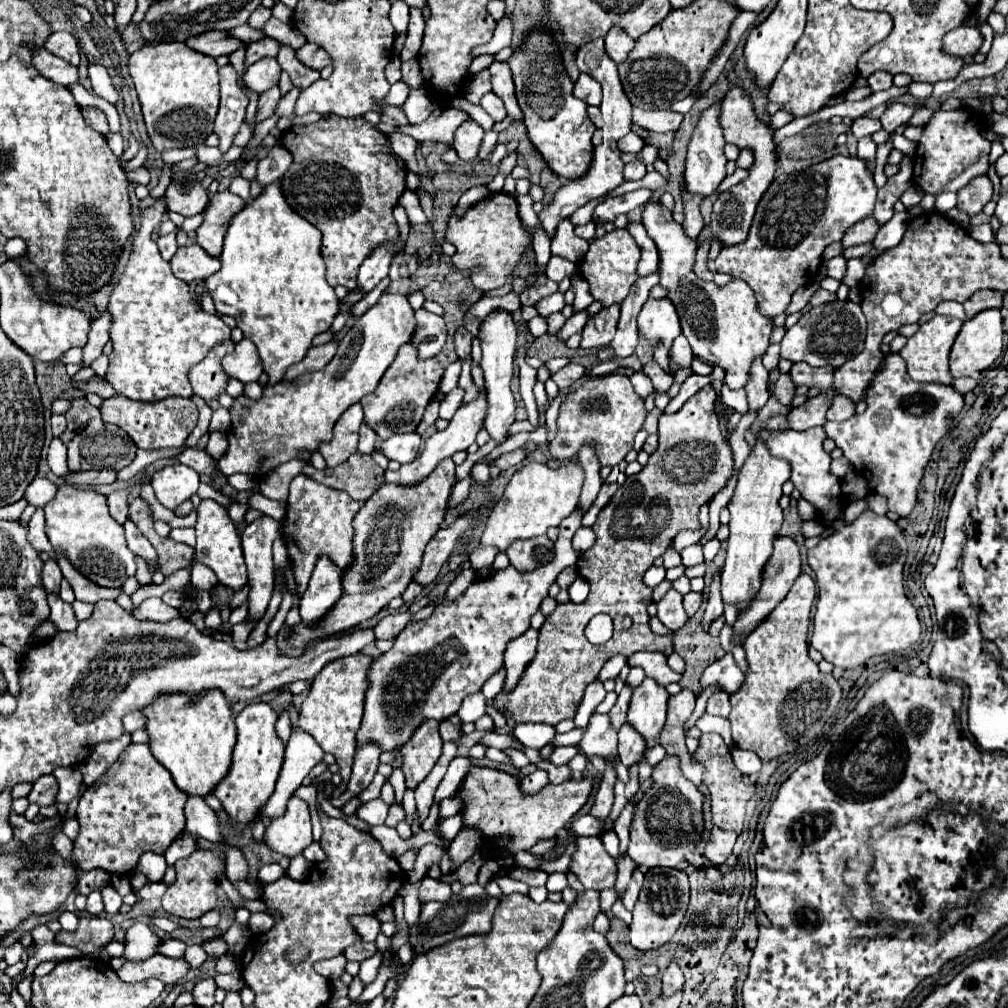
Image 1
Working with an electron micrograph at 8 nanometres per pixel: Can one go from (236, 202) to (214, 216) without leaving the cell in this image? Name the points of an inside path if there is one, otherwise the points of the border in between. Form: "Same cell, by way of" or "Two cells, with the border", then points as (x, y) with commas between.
Same cell, by way of (225, 204)

